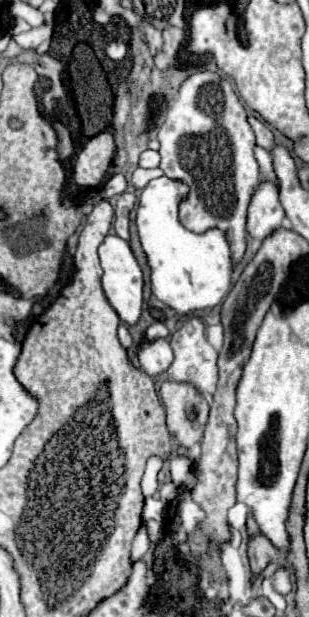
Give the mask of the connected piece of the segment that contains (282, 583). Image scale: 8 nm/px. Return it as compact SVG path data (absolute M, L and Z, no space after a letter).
M280 568L280 570L276 572L276 576L274 576L272 584L274 584L274 590L276 590L276 592L280 592L280 594L288 594L288 592L292 590L290 576L288 576L288 572L286 572L284 568Z

